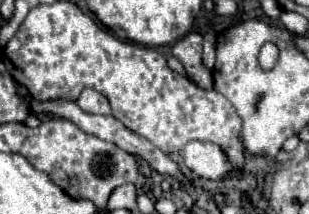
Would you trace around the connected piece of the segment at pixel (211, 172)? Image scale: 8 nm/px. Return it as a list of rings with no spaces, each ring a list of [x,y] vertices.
[[[191,141],[181,151],[185,165],[203,179],[221,181],[235,171],[235,165],[229,161],[225,151],[209,141]]]

